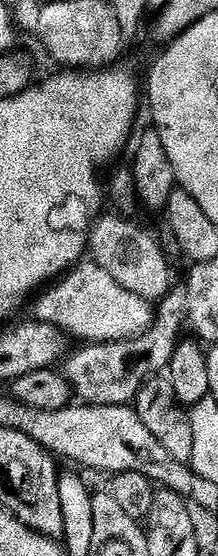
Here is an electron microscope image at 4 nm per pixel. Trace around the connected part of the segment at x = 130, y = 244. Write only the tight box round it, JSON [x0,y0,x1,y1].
[87,215,173,302]

